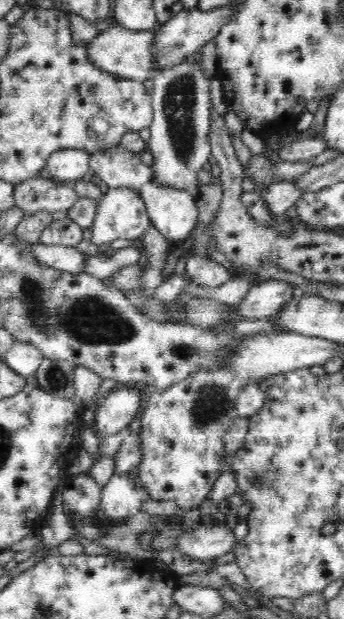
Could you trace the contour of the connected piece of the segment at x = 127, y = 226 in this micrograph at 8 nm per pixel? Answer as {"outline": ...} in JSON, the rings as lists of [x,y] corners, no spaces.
{"outline":[[[109,188],[97,208],[91,241],[98,247],[117,238],[140,241],[151,228],[146,203],[134,188]]]}

